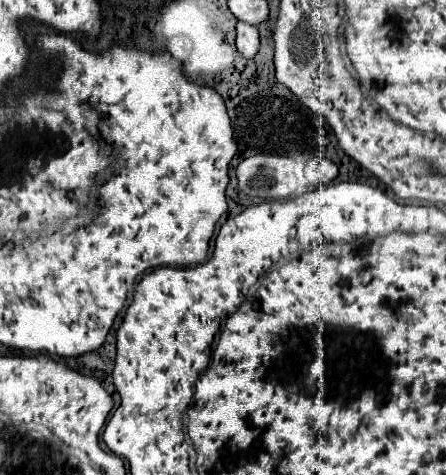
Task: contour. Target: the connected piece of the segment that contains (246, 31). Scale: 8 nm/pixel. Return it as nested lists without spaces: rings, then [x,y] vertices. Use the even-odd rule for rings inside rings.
[[[237,22],[237,50],[245,58],[253,58],[259,50],[259,32],[251,24]]]

